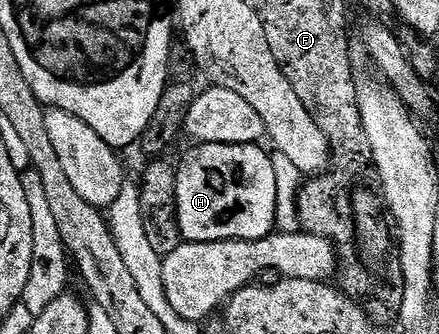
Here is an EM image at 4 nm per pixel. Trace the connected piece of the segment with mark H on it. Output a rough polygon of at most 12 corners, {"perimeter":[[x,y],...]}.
{"perimeter":[[196,144],[178,162],[184,241],[276,228],[262,144]]}

